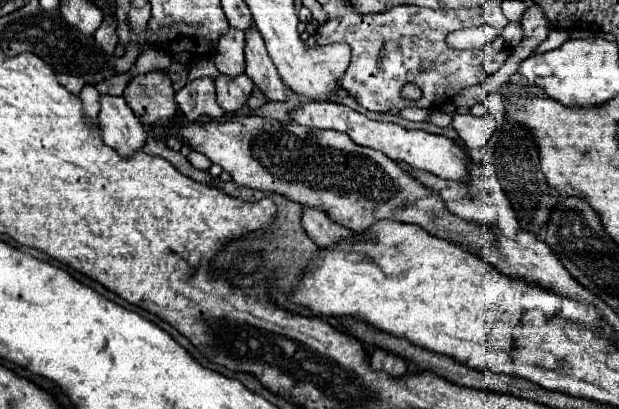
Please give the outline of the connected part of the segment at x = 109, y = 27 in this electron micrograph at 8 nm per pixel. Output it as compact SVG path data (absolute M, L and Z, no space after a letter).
M106 16L100 24L100 28L94 32L96 42L108 52L114 52L114 46L118 44L118 34L116 34L116 16Z

